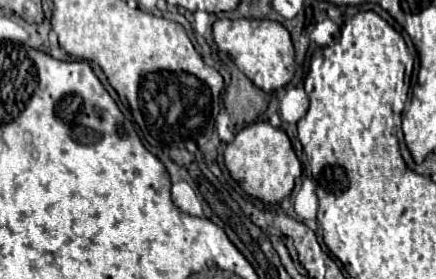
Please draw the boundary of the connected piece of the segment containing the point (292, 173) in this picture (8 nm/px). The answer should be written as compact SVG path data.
M258 121L250 127L244 127L232 143L224 149L224 165L230 171L232 179L250 195L264 203L282 203L290 197L296 179L302 175L300 161L290 145L288 135L282 129L274 129L268 121Z

